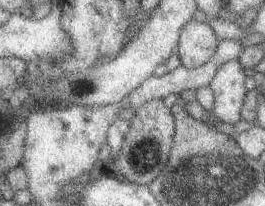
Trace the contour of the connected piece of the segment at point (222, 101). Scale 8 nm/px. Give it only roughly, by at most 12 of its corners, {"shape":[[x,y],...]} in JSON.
{"shape":[[238,59],[224,62],[208,87],[209,114],[240,121],[249,72]]}

